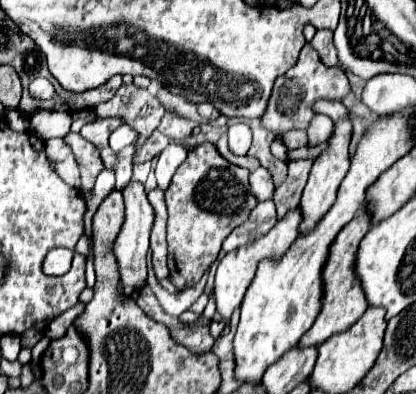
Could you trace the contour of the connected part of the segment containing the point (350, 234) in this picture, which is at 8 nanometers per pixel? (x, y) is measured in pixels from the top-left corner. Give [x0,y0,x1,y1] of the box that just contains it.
[299,211,371,347]

